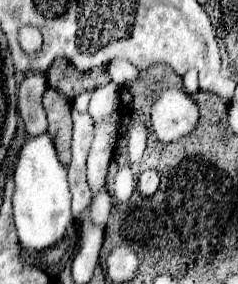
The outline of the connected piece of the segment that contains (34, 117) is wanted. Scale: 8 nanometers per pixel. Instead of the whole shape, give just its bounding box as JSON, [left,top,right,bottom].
[19,75,47,135]

